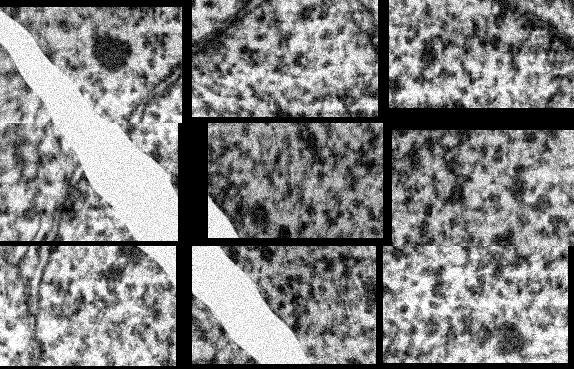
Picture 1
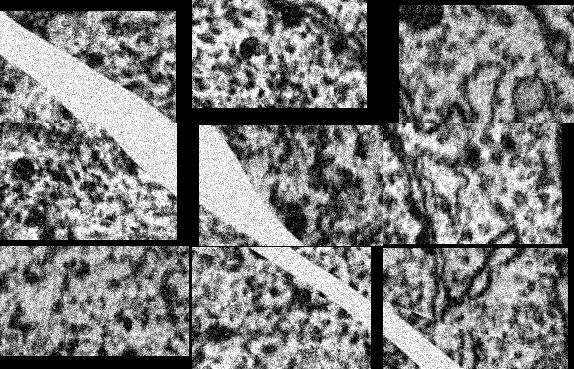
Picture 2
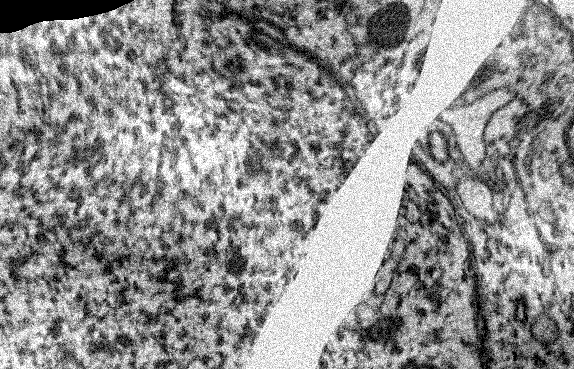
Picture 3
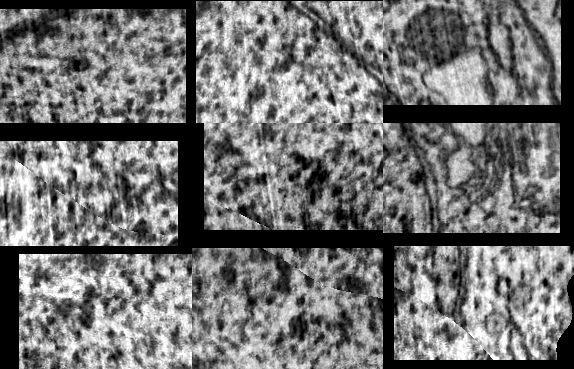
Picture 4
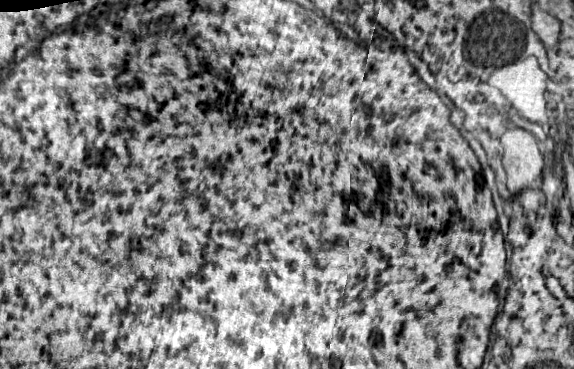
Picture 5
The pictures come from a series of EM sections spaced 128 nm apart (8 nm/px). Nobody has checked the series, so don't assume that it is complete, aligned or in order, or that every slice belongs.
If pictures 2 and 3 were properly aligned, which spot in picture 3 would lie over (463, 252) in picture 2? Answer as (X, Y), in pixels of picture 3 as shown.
(496, 272)

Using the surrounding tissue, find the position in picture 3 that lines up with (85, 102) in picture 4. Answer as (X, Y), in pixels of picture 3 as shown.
(73, 133)

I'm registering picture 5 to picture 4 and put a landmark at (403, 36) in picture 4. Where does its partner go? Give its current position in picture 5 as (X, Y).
(467, 46)

